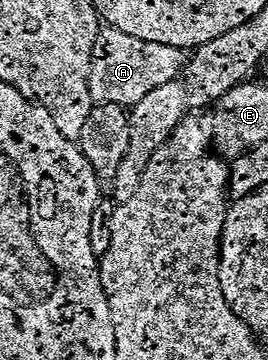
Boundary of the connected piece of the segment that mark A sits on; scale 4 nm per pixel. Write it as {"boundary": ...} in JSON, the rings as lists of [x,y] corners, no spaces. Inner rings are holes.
{"boundary":[[[105,28],[95,40],[95,52],[89,77],[91,96],[98,106],[131,108],[139,104],[139,100],[151,96],[151,92],[155,92],[157,88],[163,88],[163,84],[178,81],[186,65],[186,51],[147,44],[118,30]]]}

